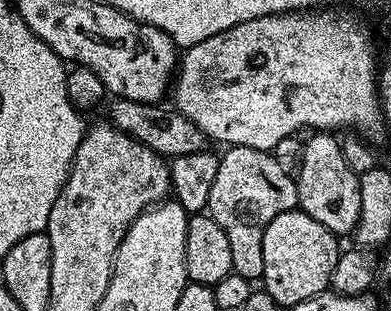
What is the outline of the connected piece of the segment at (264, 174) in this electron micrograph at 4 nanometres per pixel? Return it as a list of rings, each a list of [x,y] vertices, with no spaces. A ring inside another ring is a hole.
[[[228,146],[220,154],[218,173],[214,185],[210,188],[210,200],[207,213],[226,232],[226,240],[230,240],[230,260],[232,261],[232,273],[249,280],[260,280],[264,276],[262,264],[262,236],[274,220],[282,212],[290,212],[297,209],[298,192],[296,191],[296,179],[275,157],[275,153],[258,148],[246,148],[245,146]]]

